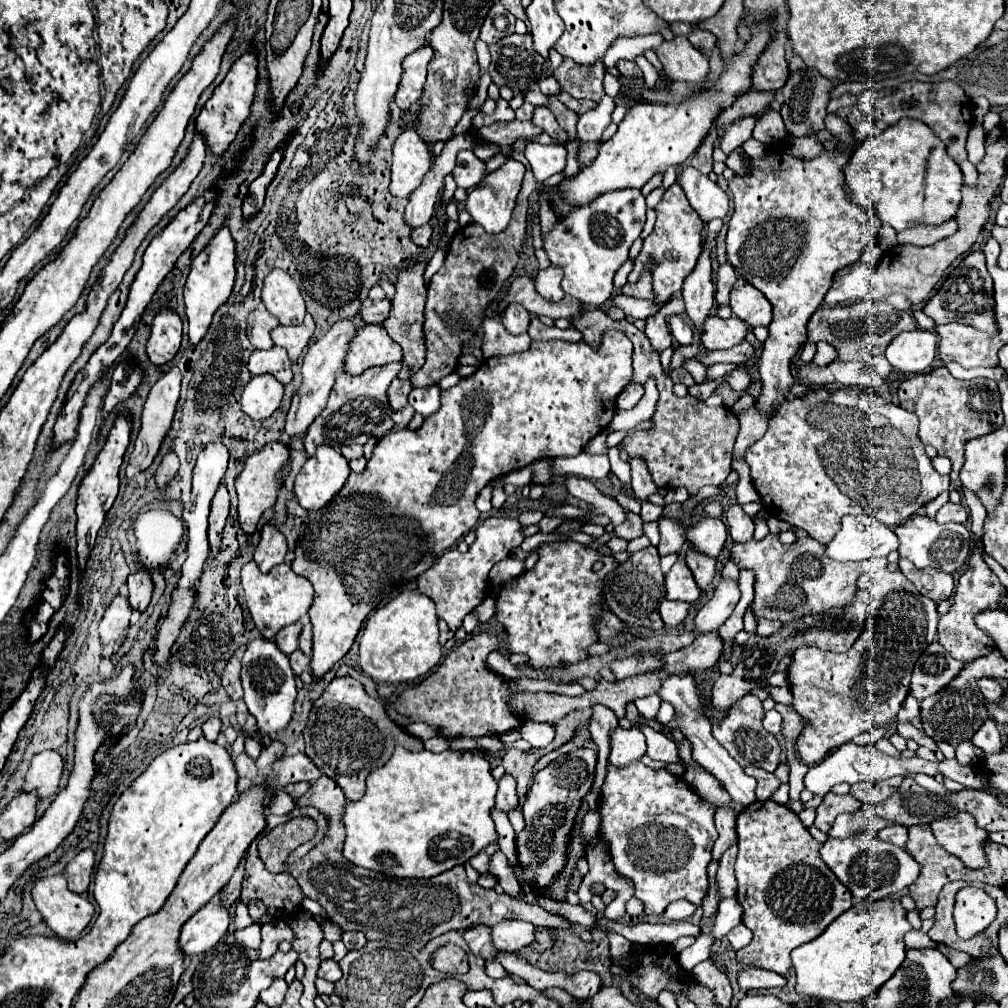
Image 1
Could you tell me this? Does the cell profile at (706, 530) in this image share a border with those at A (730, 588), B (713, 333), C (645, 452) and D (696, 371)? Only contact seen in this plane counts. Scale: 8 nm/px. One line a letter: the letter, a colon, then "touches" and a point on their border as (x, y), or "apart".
A: apart
B: apart
C: apart
D: apart

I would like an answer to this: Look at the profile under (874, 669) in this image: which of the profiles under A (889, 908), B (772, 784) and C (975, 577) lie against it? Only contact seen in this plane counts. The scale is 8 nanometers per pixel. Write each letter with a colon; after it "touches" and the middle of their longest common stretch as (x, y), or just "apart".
A: apart
B: apart
C: touches (937, 627)

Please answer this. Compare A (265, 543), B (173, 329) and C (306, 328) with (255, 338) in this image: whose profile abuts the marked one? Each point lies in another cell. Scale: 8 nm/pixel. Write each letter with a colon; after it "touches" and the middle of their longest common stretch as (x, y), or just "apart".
A: apart
B: apart
C: touches (270, 334)

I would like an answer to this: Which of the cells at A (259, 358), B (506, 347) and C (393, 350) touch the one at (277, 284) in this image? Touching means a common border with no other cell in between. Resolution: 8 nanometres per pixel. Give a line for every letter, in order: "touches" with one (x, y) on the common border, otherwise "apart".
A: apart
B: apart
C: apart

